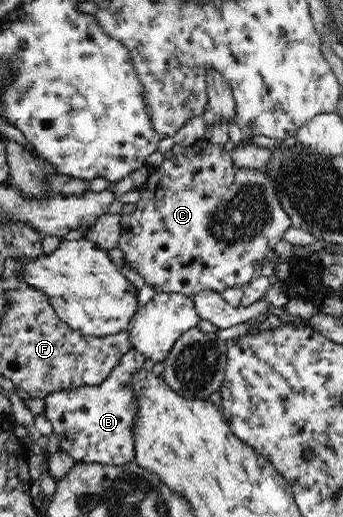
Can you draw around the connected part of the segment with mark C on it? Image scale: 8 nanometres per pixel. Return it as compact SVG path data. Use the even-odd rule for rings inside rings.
M203 139L191 146L185 147L183 153L165 159L157 168L151 169L147 183L140 189L140 200L131 207L130 211L123 213L121 217L121 235L118 241L118 247L121 248L125 256L125 263L139 272L139 275L145 279L145 283L149 283L156 293L182 293L188 296L194 296L203 290L213 290L219 293L229 289L229 287L243 287L248 284L254 277L259 275L261 267L255 270L257 264L263 265L267 253L275 249L275 245L281 241L283 233L292 226L292 221L286 211L281 207L277 192L273 182L269 180L269 176L264 171L258 169L243 169L233 164L231 155L221 145L213 145Z

